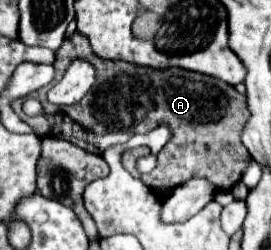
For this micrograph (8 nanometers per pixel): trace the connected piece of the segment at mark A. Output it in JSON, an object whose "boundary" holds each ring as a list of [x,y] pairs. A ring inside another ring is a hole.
{"boundary":[[[78,31],[70,39],[64,39],[60,49],[56,51],[54,69],[56,69],[54,81],[28,95],[42,103],[44,115],[64,113],[72,117],[76,123],[80,123],[84,129],[94,131],[94,133],[104,133],[112,129],[130,131],[128,119],[132,119],[132,133],[148,133],[160,125],[170,127],[172,139],[158,153],[158,167],[152,173],[140,175],[134,169],[136,159],[146,155],[148,149],[130,149],[122,155],[124,167],[134,177],[142,179],[150,189],[168,191],[192,177],[208,177],[220,189],[230,189],[240,179],[242,171],[246,169],[248,151],[244,149],[240,141],[240,129],[244,127],[244,121],[248,119],[248,107],[246,107],[246,97],[240,95],[232,85],[216,77],[186,71],[180,67],[150,69],[150,67],[140,67],[140,65],[132,65],[124,61],[100,59],[92,51],[86,37]],[[76,57],[84,57],[92,61],[92,65],[96,65],[98,69],[96,83],[92,91],[88,91],[88,95],[78,105],[56,107],[46,99],[46,93],[52,87],[52,83],[62,79],[64,69],[68,69],[70,59],[76,59]]]}

